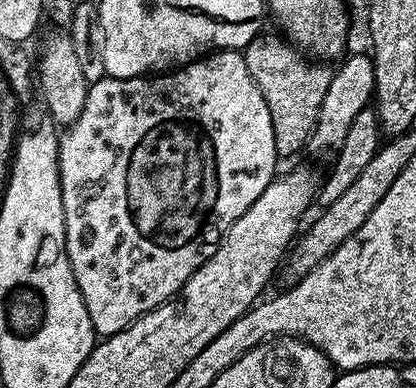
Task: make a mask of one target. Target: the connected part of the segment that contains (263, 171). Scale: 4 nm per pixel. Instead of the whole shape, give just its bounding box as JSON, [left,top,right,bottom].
[57,50,279,336]

